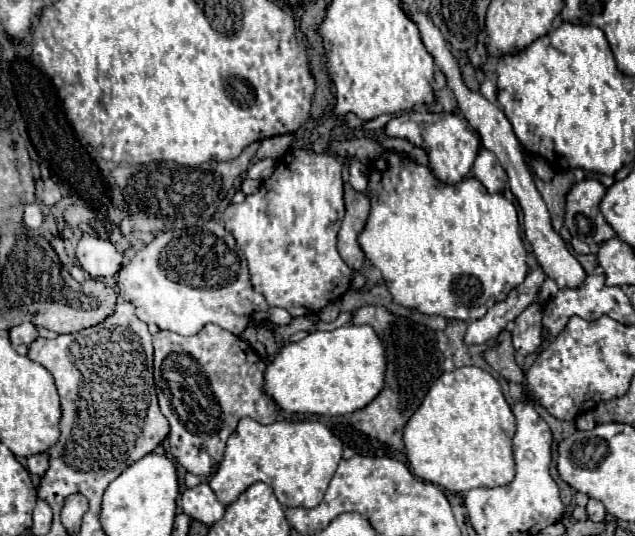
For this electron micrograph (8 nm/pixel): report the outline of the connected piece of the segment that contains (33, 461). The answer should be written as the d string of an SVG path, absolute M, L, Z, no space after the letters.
M38 454L38 456L30 456L26 462L26 468L30 474L42 476L48 470L48 456L46 454Z

